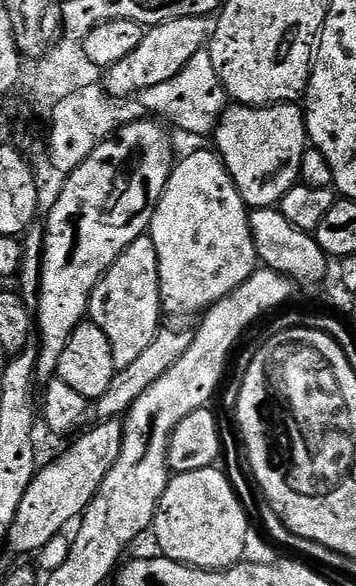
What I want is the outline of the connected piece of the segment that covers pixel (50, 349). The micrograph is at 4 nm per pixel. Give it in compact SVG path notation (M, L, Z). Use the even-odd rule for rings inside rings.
M137 121L121 127L115 135L108 136L63 180L64 188L48 215L48 224L43 224L43 246L40 257L40 290L35 296L34 327L40 330L40 353L36 360L37 372L44 377L56 374L58 357L70 341L70 333L79 323L85 322L88 313L88 302L92 290L108 271L108 266L131 245L139 235L145 234L152 224L152 214L156 202L164 191L168 180L170 162L164 152L164 131L159 122L144 123Z

